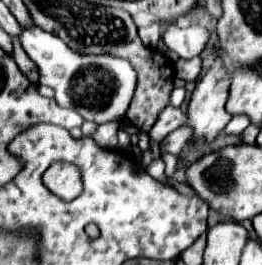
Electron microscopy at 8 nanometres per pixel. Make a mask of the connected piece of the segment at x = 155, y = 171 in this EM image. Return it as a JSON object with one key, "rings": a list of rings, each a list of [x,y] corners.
{"rings":[[[160,157],[155,158],[155,160],[153,160],[149,166],[147,166],[146,172],[162,184],[170,186],[165,174],[165,163]]]}

